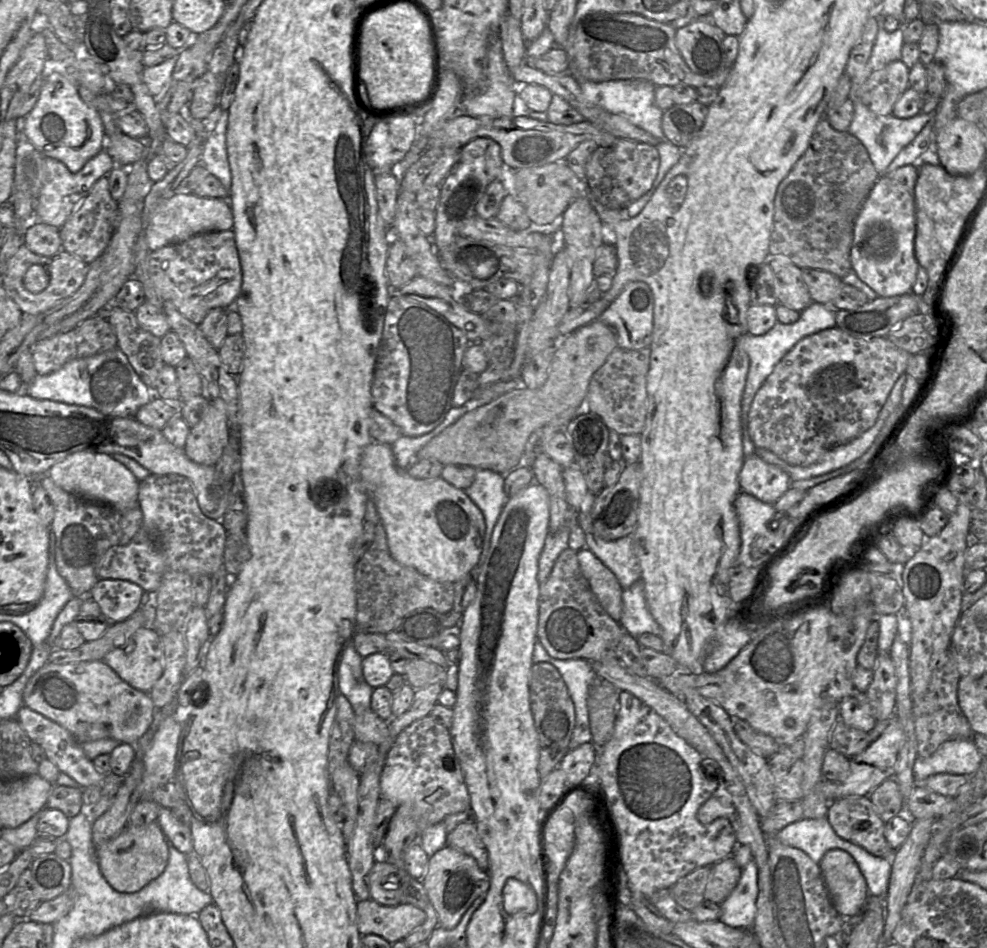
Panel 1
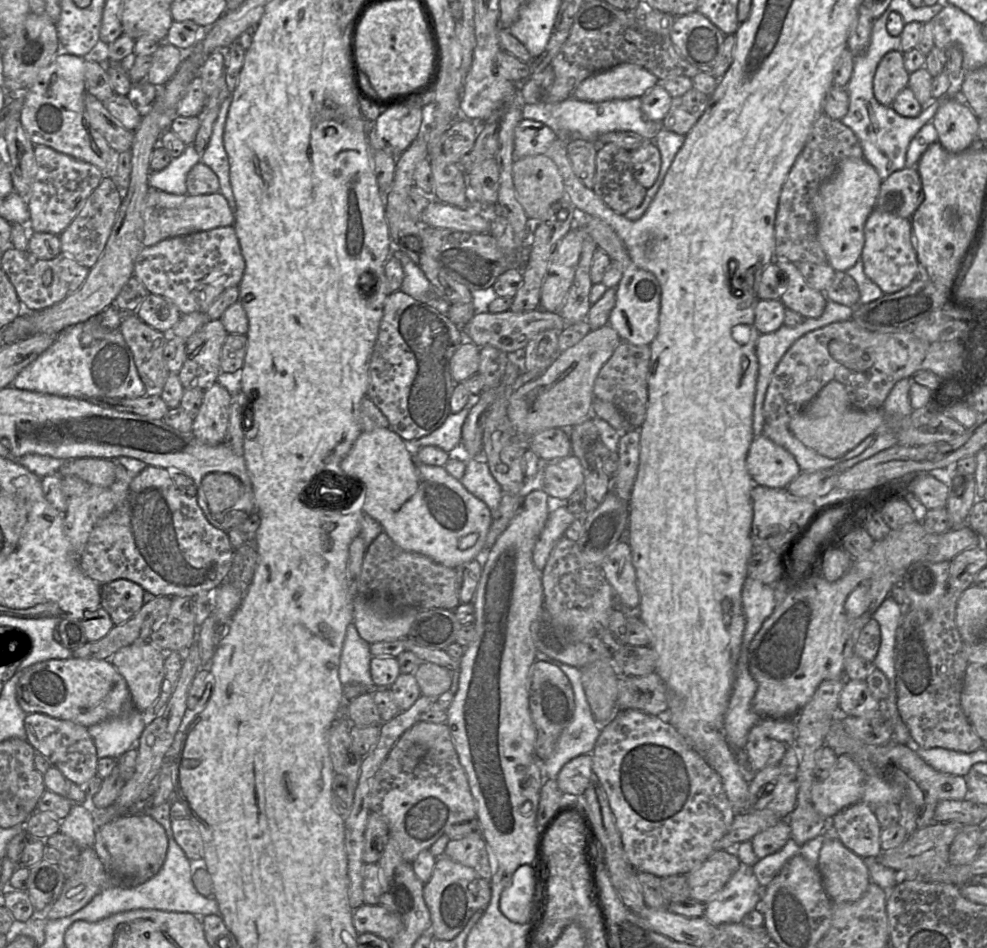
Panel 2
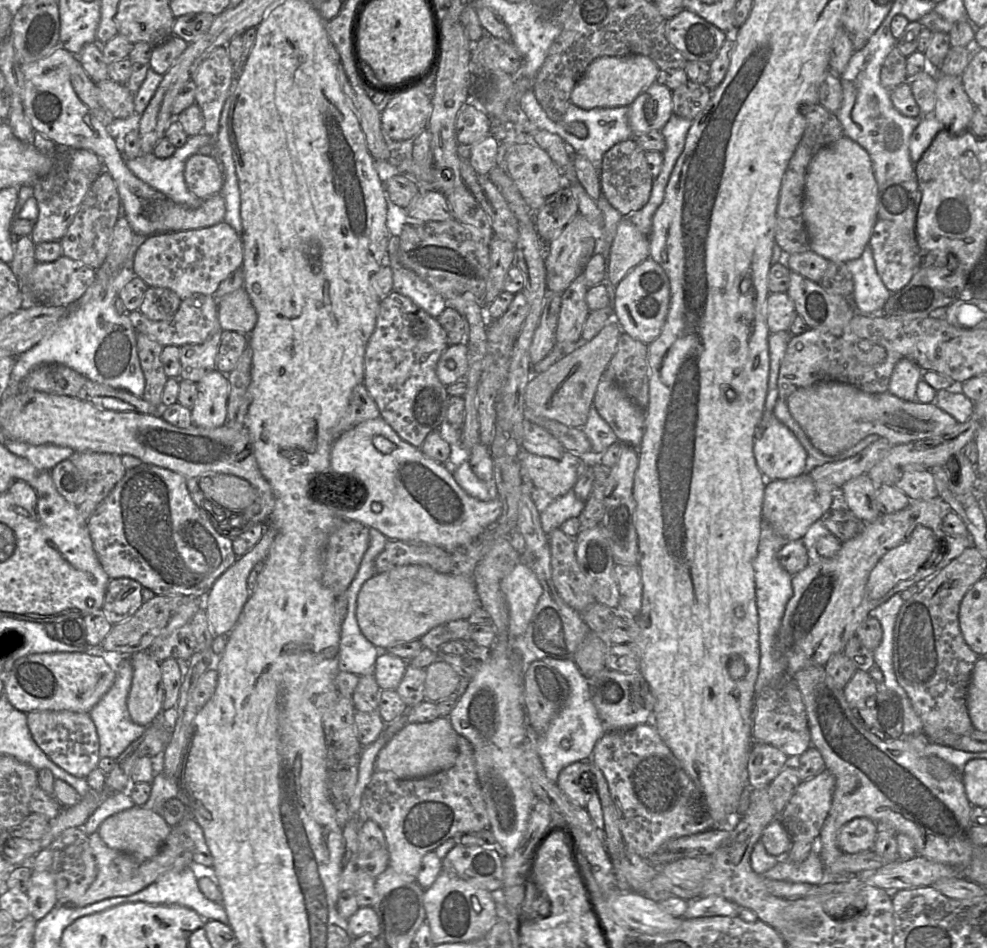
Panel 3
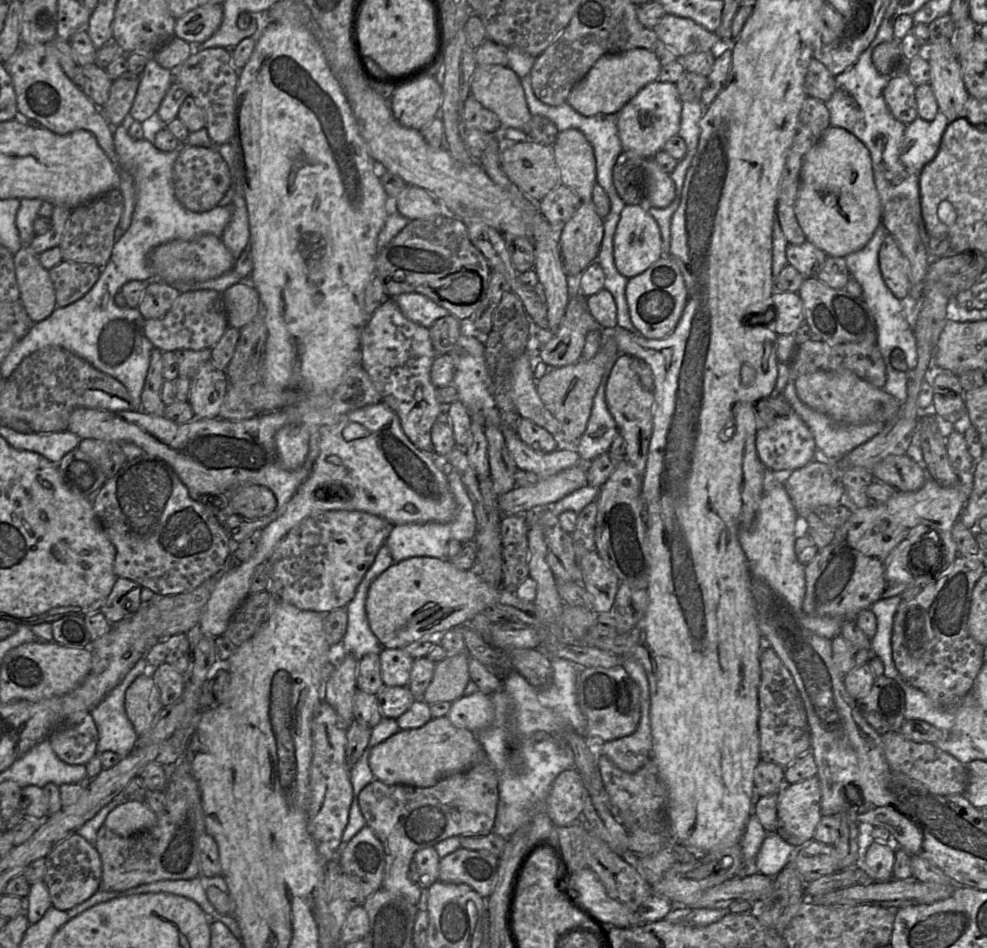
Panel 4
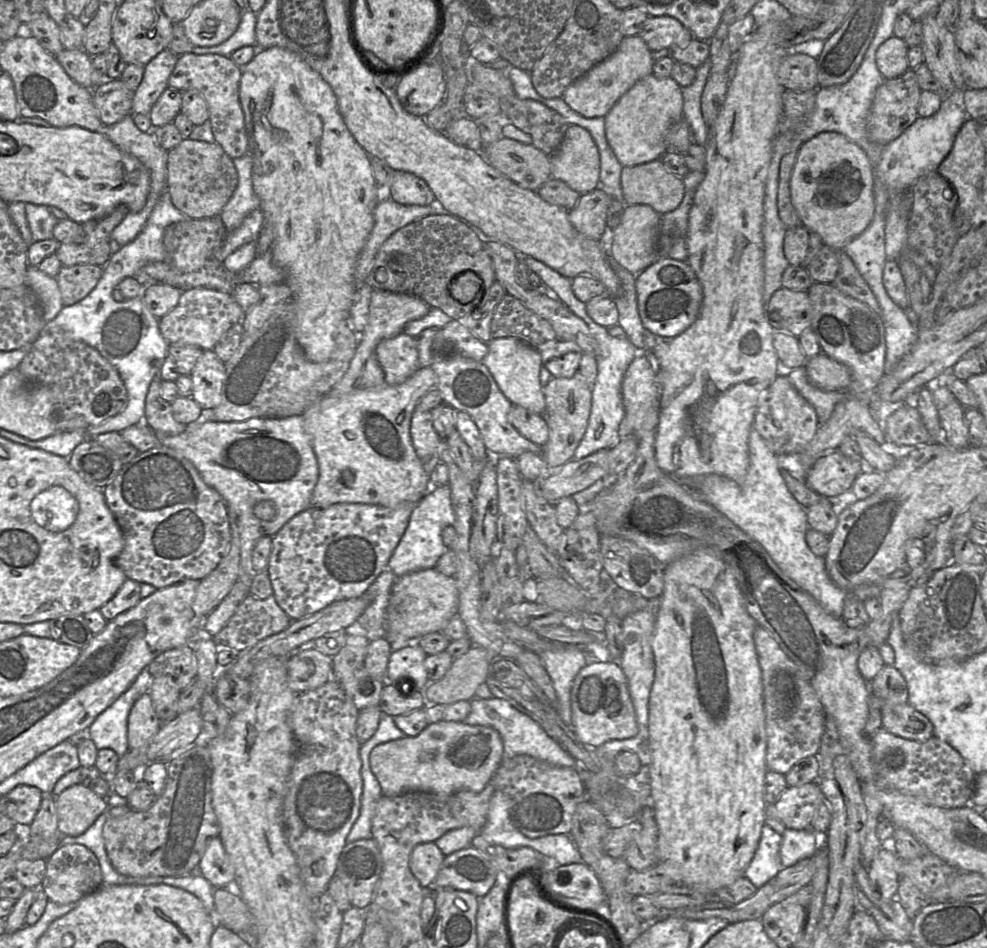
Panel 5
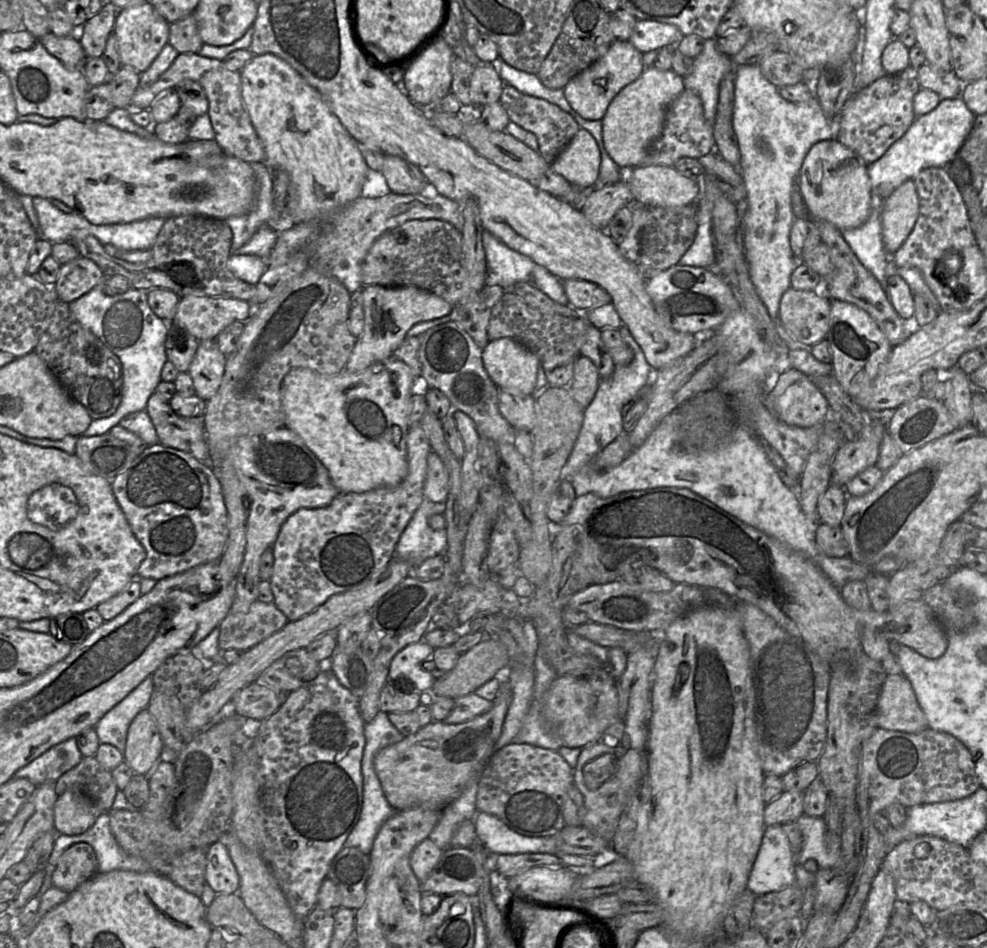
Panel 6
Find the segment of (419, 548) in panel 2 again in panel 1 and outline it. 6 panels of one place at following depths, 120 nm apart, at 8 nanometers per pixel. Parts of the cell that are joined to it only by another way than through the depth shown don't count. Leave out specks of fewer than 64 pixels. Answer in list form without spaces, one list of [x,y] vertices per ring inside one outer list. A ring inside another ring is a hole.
[[[372,441],[363,450],[360,459],[360,477],[367,495],[375,504],[380,522],[387,536],[392,558],[399,564],[439,582],[455,583],[477,564],[485,536],[485,520],[481,510],[462,490],[441,477],[415,479],[406,469],[396,465],[392,446]]]

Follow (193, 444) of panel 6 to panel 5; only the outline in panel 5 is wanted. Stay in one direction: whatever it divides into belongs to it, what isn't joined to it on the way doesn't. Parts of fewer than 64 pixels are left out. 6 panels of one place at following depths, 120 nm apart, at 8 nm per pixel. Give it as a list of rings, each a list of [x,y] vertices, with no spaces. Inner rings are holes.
[[[155,377],[145,398],[144,423],[160,436],[175,436],[181,434],[187,426],[177,422],[172,415],[171,406],[161,397],[160,384],[162,379]]]

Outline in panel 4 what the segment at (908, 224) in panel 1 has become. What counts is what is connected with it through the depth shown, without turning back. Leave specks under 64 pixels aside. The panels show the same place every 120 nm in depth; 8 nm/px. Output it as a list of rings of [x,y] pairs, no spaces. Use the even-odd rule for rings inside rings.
[[[887,233],[879,251],[879,267],[886,286],[903,301],[910,292],[909,266],[895,238]]]

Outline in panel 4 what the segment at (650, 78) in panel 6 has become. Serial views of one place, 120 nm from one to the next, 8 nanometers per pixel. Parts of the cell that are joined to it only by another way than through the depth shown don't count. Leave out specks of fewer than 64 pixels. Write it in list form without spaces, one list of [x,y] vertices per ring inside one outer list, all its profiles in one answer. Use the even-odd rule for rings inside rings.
[[[659,80],[647,84],[617,113],[623,150],[639,157],[653,158],[672,136],[678,135],[682,106],[676,84]]]

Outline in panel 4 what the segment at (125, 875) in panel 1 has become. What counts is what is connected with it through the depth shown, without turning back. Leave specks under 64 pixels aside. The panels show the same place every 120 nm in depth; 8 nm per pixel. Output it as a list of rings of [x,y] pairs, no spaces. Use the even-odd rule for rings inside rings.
[[[126,801],[113,809],[104,826],[117,835],[128,837],[154,826],[157,814],[141,801]]]

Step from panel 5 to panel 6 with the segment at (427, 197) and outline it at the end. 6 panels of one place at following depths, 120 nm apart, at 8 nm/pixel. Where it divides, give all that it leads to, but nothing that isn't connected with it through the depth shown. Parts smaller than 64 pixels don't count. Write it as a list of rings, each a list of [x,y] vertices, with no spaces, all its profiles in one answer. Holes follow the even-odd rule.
[[[384,155],[381,173],[394,194],[418,194],[429,184],[417,166],[394,155]]]

